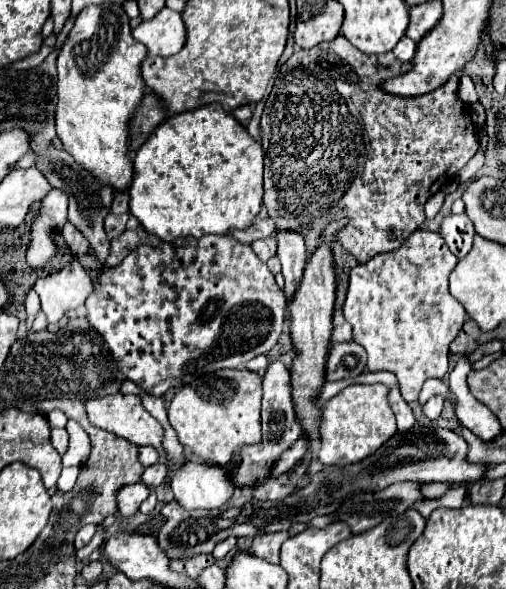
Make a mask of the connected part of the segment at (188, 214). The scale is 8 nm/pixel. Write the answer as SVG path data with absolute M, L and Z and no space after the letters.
M217 103L179 113L161 123L137 151L133 169L129 213L137 217L147 233L167 243L185 235L199 239L209 233L227 235L231 229L249 227L263 207L263 149L239 121Z

